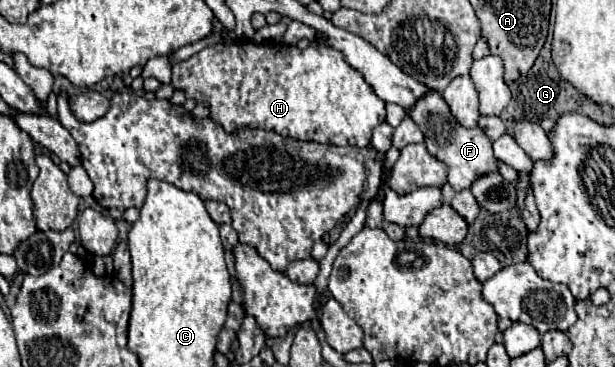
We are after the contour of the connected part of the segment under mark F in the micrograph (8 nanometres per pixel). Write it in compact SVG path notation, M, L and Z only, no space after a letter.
M437 91L421 97L417 101L417 107L413 107L413 111L409 111L409 115L419 125L419 129L423 131L427 151L431 155L435 155L437 159L441 159L449 167L449 183L455 191L471 189L471 185L479 177L499 171L499 163L493 155L491 139L479 127L475 127L475 129L461 127Z

